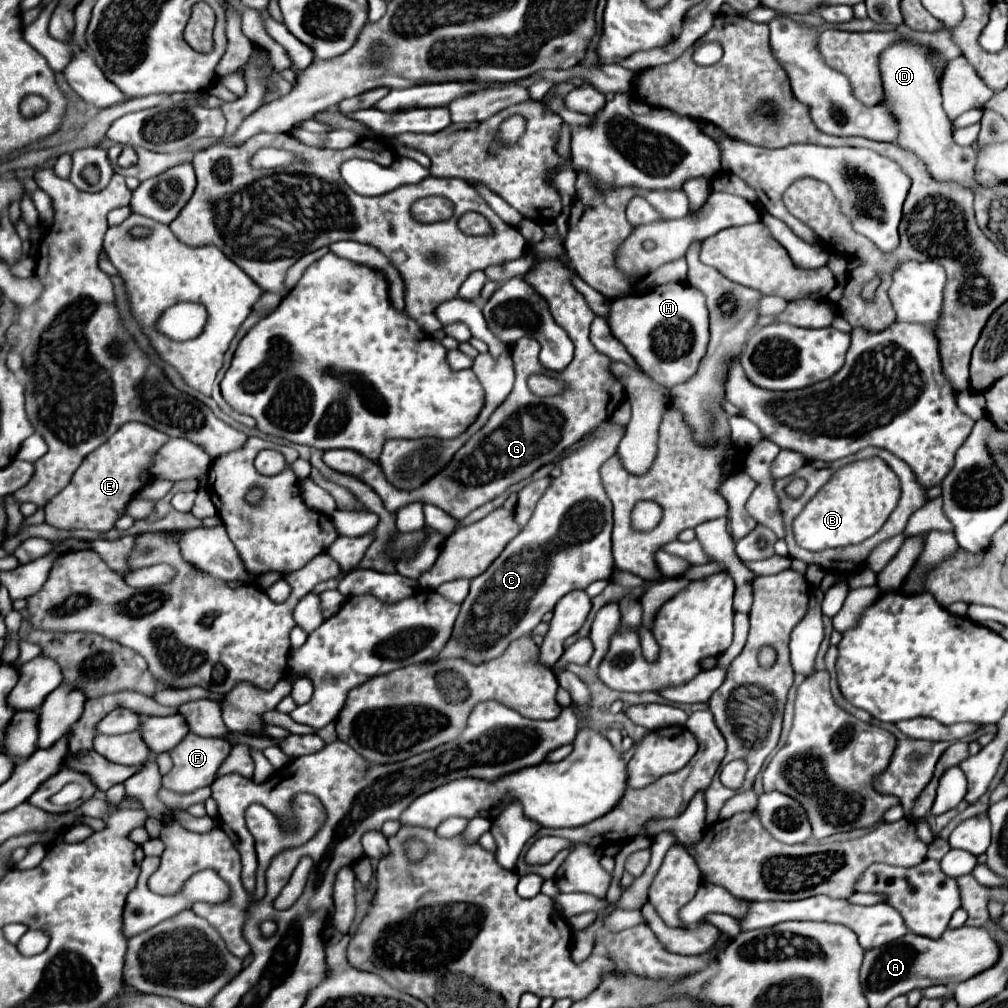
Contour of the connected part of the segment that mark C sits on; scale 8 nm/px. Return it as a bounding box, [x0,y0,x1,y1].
[436,419,624,665]

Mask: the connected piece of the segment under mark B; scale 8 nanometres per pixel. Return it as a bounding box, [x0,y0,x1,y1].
[792,459,900,551]

